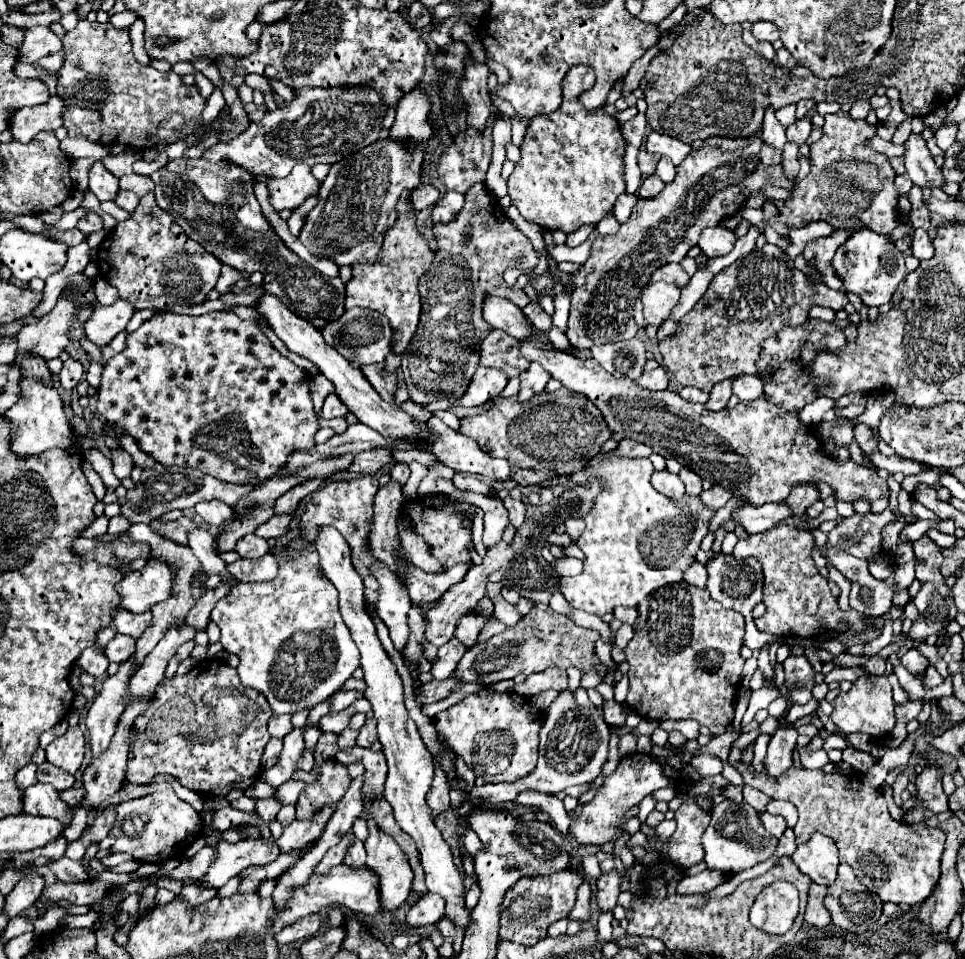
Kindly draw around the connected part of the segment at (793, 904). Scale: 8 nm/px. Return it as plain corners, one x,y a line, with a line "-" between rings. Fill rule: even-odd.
772,882
754,900
750,922
766,934
784,934
798,914
798,892
788,882

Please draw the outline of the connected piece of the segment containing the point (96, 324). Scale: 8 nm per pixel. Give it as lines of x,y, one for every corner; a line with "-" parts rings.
118,300
110,306
96,306
86,326
88,340
98,346
106,346
116,334
124,332
132,314
134,308
130,304
124,304
124,300

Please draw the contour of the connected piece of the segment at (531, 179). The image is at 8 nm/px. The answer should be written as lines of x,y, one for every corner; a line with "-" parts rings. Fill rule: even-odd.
574,66
564,76
562,90
564,100
560,108
552,114
542,114
530,120
524,142
520,146
520,160
514,166
514,172
508,178
508,192
512,204
518,212
542,226
542,230
564,230
566,234
584,226
598,224
606,214
612,212
616,198
624,192
624,150
626,142
620,132
620,124
604,108
588,110
580,104
580,94
596,84
594,70
590,66

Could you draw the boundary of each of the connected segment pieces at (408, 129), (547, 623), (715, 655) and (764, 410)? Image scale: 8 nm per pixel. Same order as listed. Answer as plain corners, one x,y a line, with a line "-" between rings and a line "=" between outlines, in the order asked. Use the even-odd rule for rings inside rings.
414,88
412,92
404,94
396,108
396,120
390,130
390,136
398,140
426,140
432,136
432,128
426,122
430,112
428,94
422,88
=
534,602
532,612
528,612
516,626
506,628
502,634
492,636
490,640
494,640
494,666
500,666
494,672
476,672
474,668
462,668
460,672
456,670
454,676
462,682
484,682
484,684
492,684
492,682
500,682
500,680
510,680
516,674
534,674
534,672
542,672
546,668
570,668
576,666
582,672
582,688
596,688
602,678
608,672
608,666
600,662
600,658
596,656
596,640
600,638
598,632
588,630
588,628
580,628
574,622
570,622
566,616
556,614
548,604
542,602
=
676,582
676,584
668,584
664,588
658,588
656,592
652,592
648,598
644,598
638,604
638,612
640,616
634,622
634,638
630,640
630,644
624,648
626,652
626,660
630,664
628,670
628,680
630,680
630,690
628,690
628,698
626,704
632,712
636,712
642,718
650,718
650,720
696,720
702,726
708,726
710,732
714,734
724,734
728,724
734,718
734,708
736,708
736,698
738,698
738,690
740,690
740,680
742,680
742,668
744,668
744,658
740,656
742,650
742,638
744,638
744,616
722,608
722,604
716,604
710,596
706,588
696,588
690,586
686,582
=
522,344
522,348
524,356
528,356
530,362
542,364
552,374
552,378
560,380
570,392
588,396
602,410
604,420
612,432
628,434
628,438
648,444
656,454
664,458
676,458
680,464
700,474
702,480
724,484
724,488
736,488
736,496
744,498
752,506
762,506
766,502
784,502
790,490
802,482
826,482
836,490
838,500
846,502
854,502
858,498
868,498
872,502
884,494
890,494
886,480
880,478
874,470
864,468
854,460
836,462
834,458
826,456
816,432
812,428
804,428
796,420
796,412
784,412
782,408
764,400
764,396
756,398
754,402
738,402
732,410
724,408
720,412
710,412
704,408
704,404
686,402
670,390
650,392
646,388
640,388
632,380
616,380
614,376
608,376
608,372
604,372
604,368
596,364
596,360
580,360
568,356
566,352
558,352
556,348
544,348
544,352
540,352
538,348
532,348
532,344

